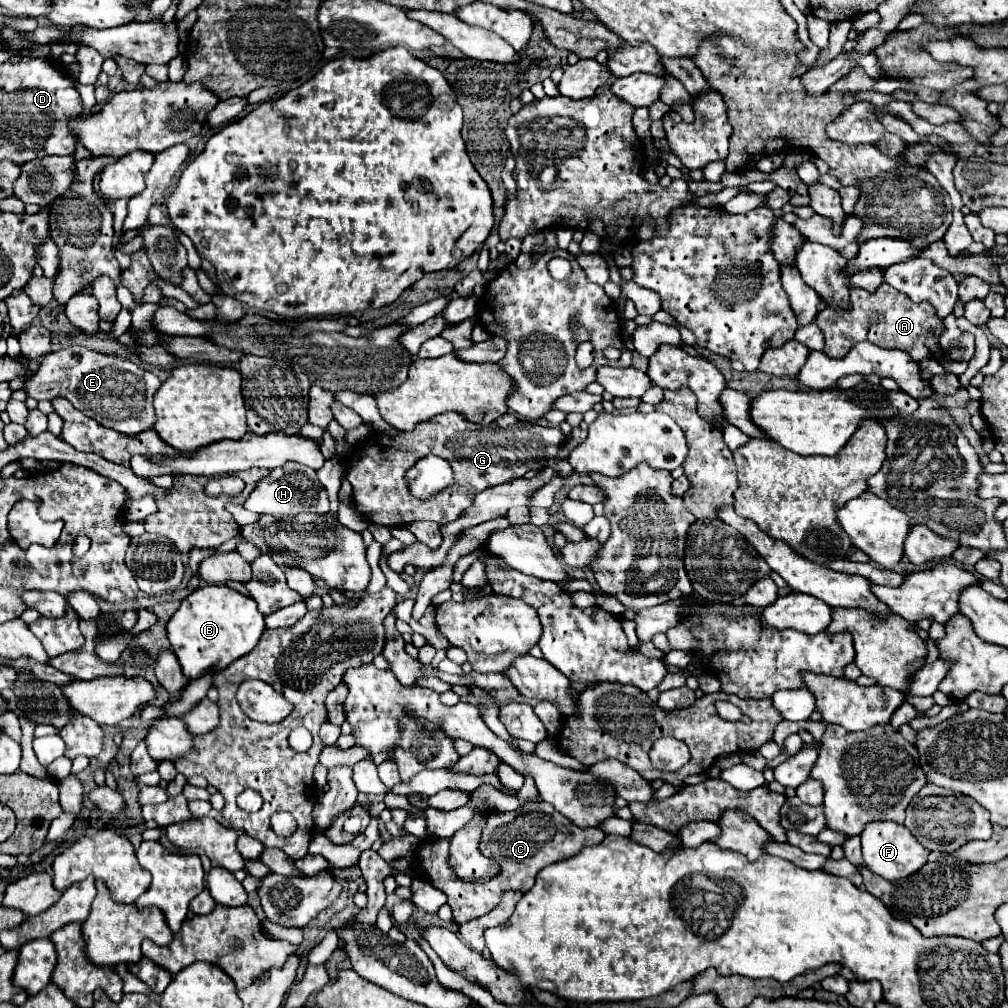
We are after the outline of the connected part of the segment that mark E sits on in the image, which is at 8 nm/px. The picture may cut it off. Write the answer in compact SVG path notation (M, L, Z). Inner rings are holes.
M80 346L63 348L51 352L43 358L41 368L25 380L23 392L27 398L51 400L55 396L67 398L79 412L95 418L101 426L107 426L119 434L141 434L155 426L153 414L153 396L159 390L161 380L117 354L99 354Z

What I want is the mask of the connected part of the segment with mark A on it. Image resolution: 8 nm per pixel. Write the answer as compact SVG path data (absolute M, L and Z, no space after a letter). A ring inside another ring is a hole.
M883 282L879 290L875 290L875 294L867 294L867 290L859 290L857 286L851 286L849 306L851 308L847 310L835 310L835 306L825 306L823 310L819 310L815 318L815 324L825 334L823 352L829 358L843 358L857 342L867 340L881 348L903 350L913 358L913 362L919 364L921 360L933 356L931 350L927 350L925 346L927 338L931 334L939 338L945 330L943 322L935 314L935 308L929 302L919 302L919 304L911 302L911 298L907 298L903 292L895 290L893 286L887 286L887 282Z

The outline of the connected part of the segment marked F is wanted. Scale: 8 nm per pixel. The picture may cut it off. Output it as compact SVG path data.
M895 822L867 824L861 832L861 844L863 844L865 866L887 880L899 880L917 872L927 862L927 854L929 854L903 824L895 824Z

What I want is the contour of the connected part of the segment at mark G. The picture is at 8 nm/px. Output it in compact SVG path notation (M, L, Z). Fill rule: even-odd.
M447 412L439 414L439 418L431 418L431 422L419 422L415 430L399 432L393 438L377 432L359 446L359 452L353 450L347 460L345 478L353 486L355 508L373 524L387 528L411 524L417 520L447 524L457 520L481 490L525 476L529 462L541 464L543 460L557 456L563 442L565 436L559 428L547 428L531 422L515 422L505 430L497 428L495 422L473 428L473 424L467 422L461 414ZM427 454L437 454L451 464L455 472L455 486L439 492L429 500L417 500L409 494L403 476L409 466Z

